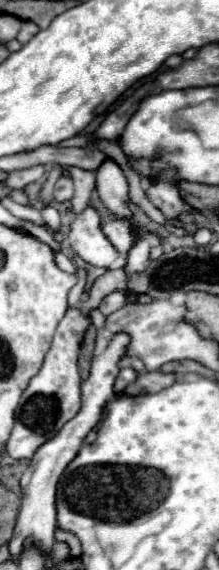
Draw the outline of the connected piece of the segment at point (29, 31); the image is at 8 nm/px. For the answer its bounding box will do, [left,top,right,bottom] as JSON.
[17,20,39,44]

